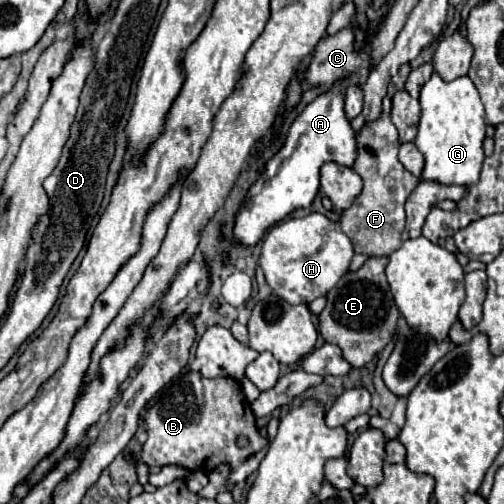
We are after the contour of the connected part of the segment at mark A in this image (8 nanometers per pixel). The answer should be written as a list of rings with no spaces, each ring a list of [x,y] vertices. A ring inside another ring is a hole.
[[[331,90],[317,96],[291,124],[289,134],[281,150],[267,162],[265,172],[249,188],[247,200],[235,218],[235,238],[241,244],[253,246],[263,236],[267,228],[287,218],[293,210],[305,208],[313,202],[319,190],[319,170],[325,162],[333,160],[343,166],[353,166],[357,160],[357,134],[353,132],[345,110],[343,98],[335,96]]]

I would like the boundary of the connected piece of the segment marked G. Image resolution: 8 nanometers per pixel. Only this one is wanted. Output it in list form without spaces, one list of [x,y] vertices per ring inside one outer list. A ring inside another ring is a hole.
[[[437,74],[421,88],[421,122],[415,146],[425,156],[423,180],[439,182],[445,186],[479,182],[479,170],[483,164],[483,138],[485,138],[485,110],[479,100],[479,92],[473,82],[463,76],[453,82],[443,82]]]

